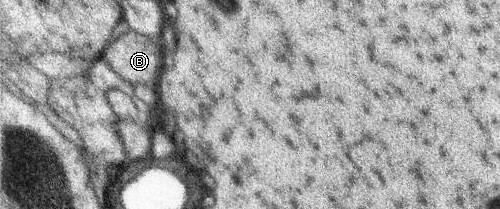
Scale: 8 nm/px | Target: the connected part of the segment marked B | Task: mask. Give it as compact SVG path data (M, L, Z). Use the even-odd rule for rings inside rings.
M128 28L118 33L107 47L103 59L113 71L133 85L138 83L155 85L163 69L161 45Z

